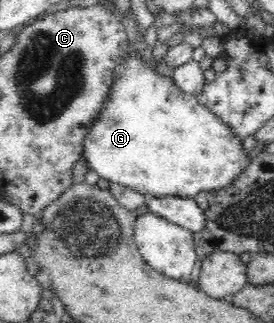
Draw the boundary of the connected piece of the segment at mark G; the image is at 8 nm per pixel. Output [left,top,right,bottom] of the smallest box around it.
[83,52,250,198]

